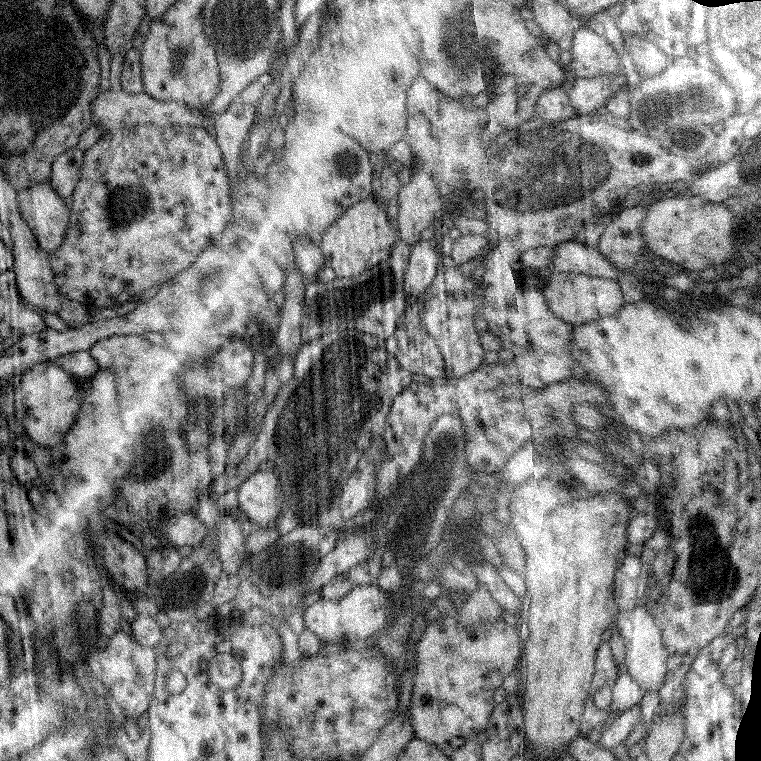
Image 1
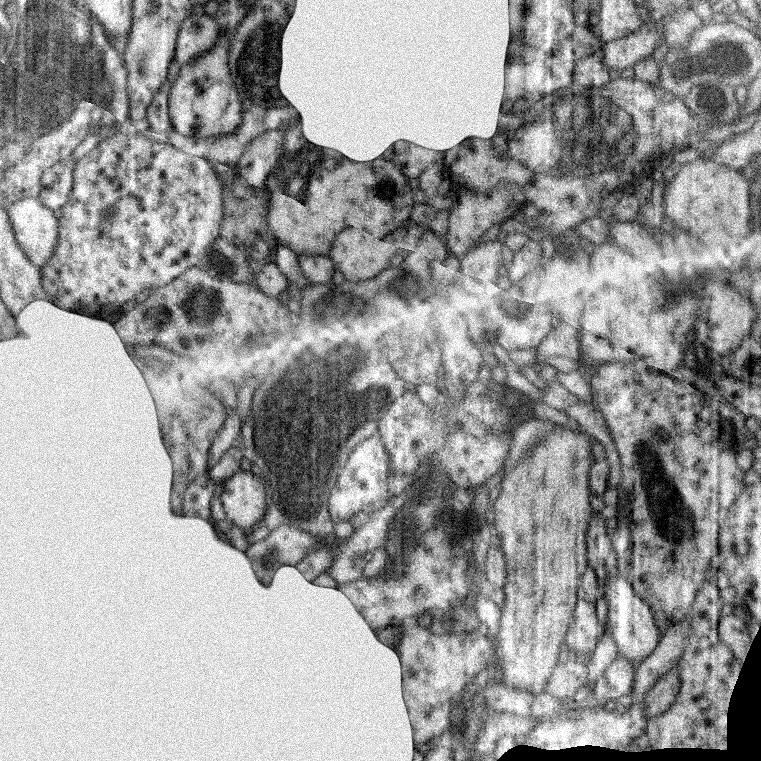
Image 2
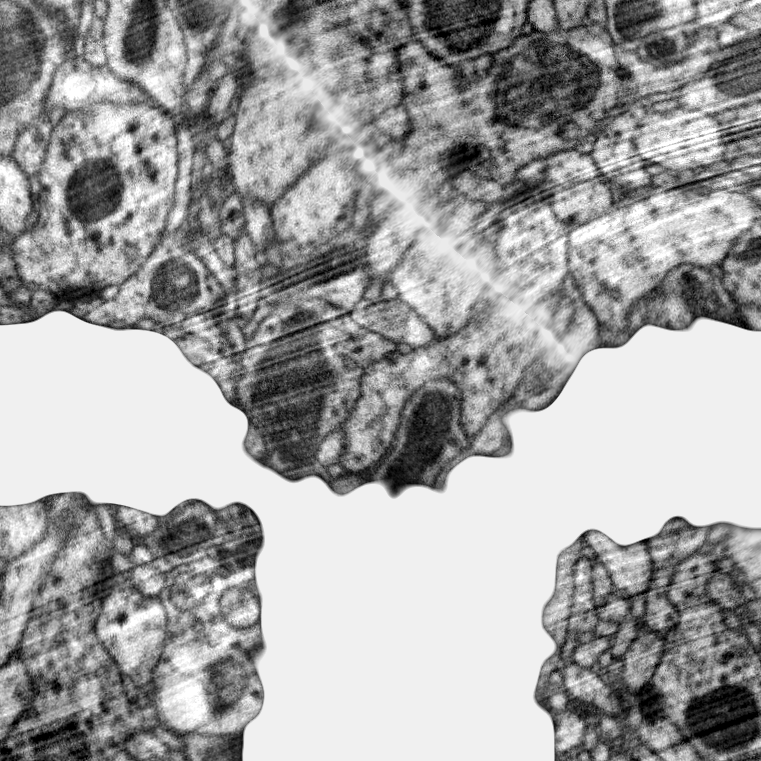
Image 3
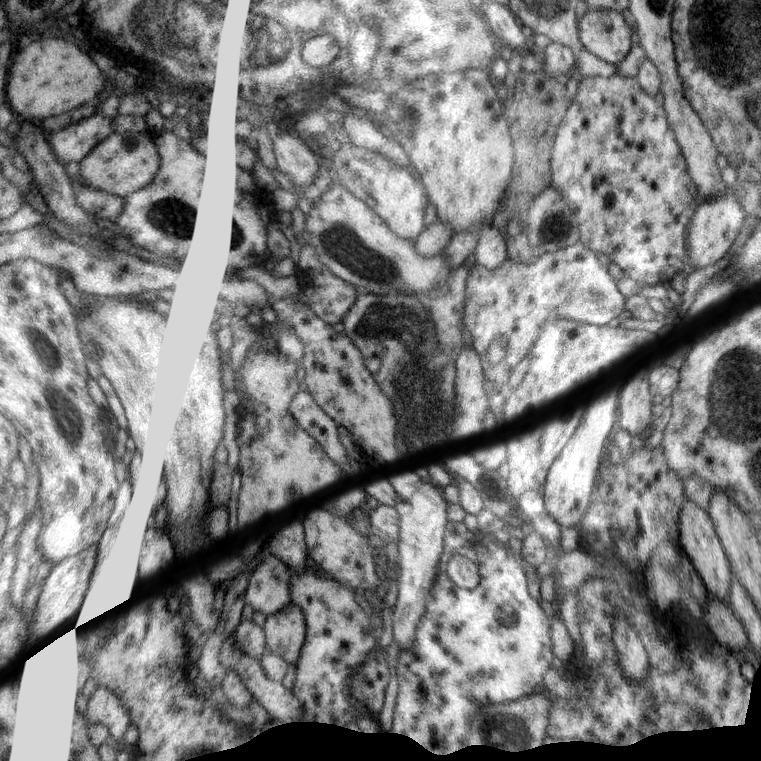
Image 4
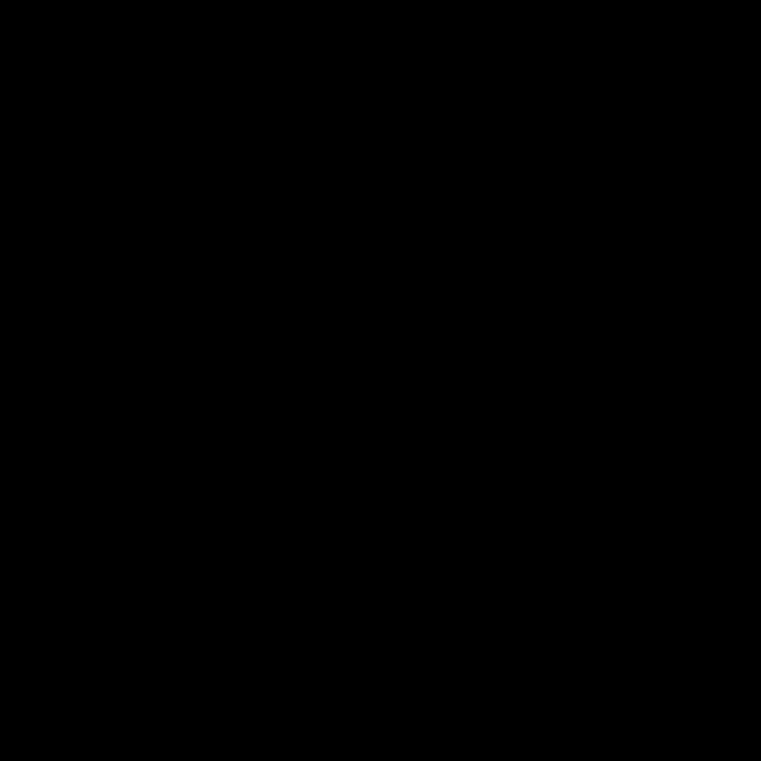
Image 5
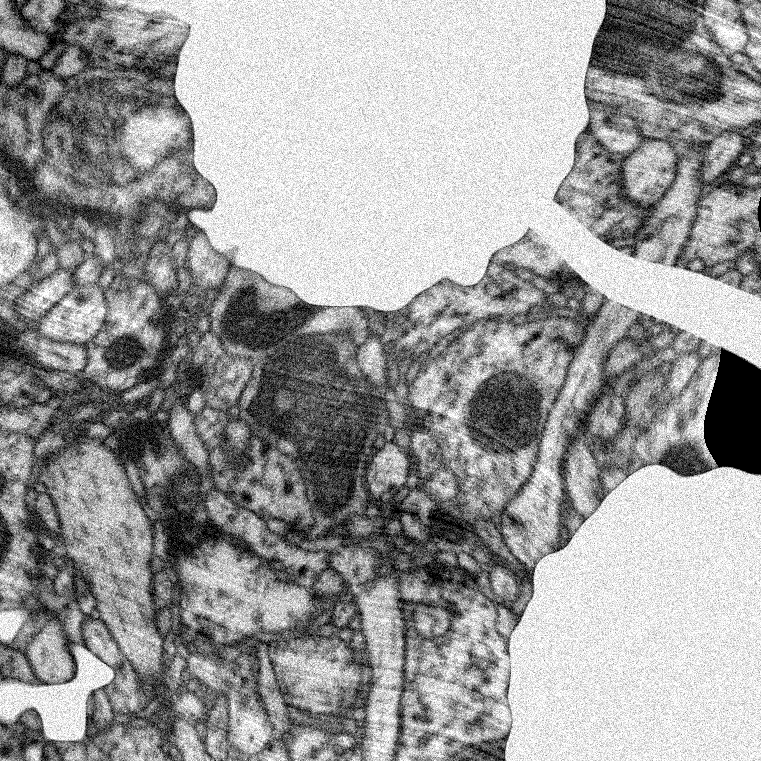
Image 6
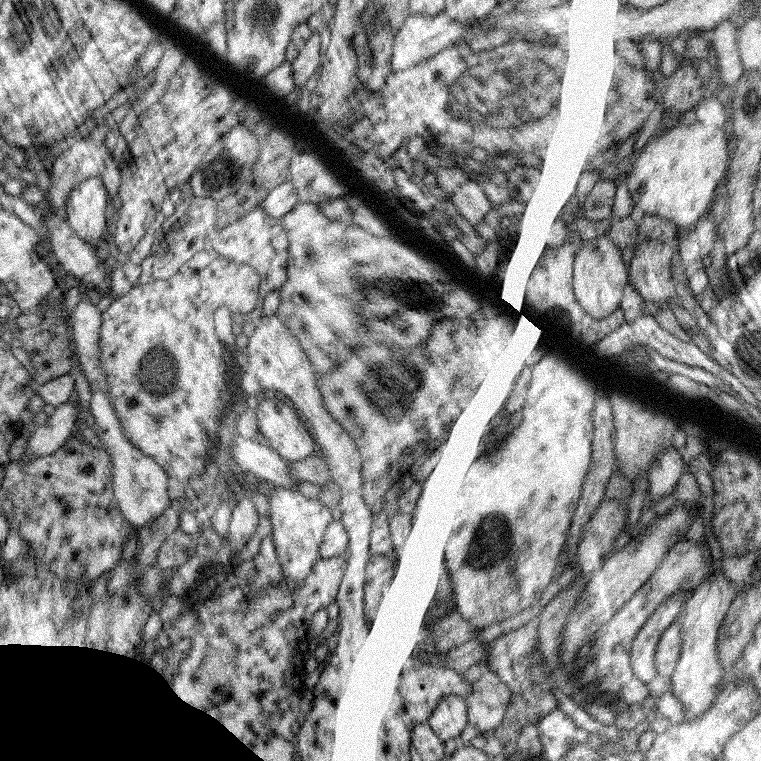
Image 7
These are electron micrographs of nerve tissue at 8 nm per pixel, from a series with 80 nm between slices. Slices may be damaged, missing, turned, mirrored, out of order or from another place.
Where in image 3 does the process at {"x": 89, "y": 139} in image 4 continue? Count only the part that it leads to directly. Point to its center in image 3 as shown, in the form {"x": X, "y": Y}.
{"x": 567, "y": 166}

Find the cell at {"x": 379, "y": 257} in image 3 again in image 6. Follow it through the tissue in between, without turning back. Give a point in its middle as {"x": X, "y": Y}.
{"x": 211, "y": 262}

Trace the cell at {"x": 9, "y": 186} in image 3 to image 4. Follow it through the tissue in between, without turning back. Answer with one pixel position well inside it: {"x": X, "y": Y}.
{"x": 711, "y": 231}

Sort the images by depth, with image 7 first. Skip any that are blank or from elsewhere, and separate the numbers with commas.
7, 4, 6, 2, 1, 3

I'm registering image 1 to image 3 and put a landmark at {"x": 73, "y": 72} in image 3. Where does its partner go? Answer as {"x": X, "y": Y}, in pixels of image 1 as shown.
{"x": 106, "y": 99}

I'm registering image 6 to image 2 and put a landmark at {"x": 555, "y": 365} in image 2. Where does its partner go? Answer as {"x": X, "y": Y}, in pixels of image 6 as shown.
{"x": 82, "y": 411}

